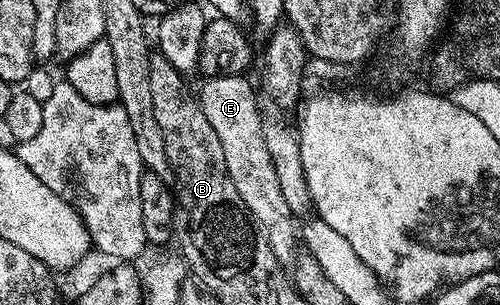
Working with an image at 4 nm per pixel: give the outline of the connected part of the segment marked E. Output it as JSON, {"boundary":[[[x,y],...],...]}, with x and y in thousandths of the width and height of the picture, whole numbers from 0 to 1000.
{"boundary":[[[486,246],[414,252],[396,298],[396,331],[414,397],[428,413],[428,430],[444,466],[446,502],[452,505],[452,557],[548,826],[554,869],[576,872],[596,836],[596,728],[580,675],[572,675],[572,649],[564,649],[564,610],[556,610],[556,570],[528,449],[524,364],[512,344],[502,269],[488,259],[496,256]]]}

